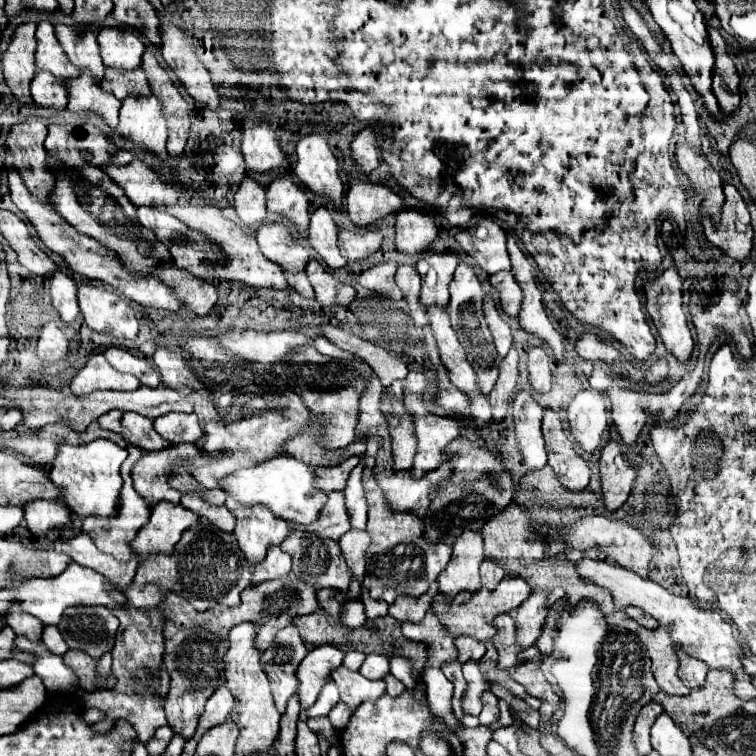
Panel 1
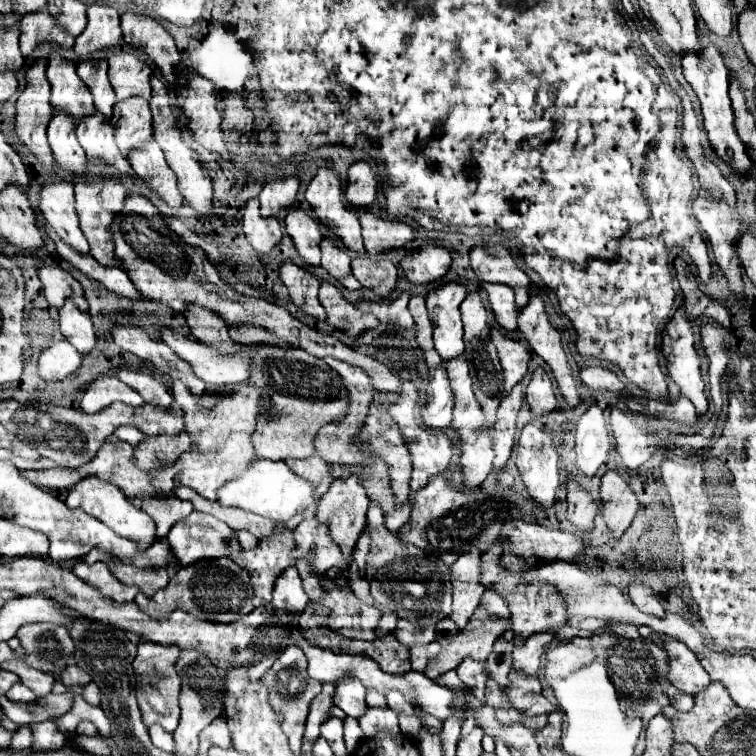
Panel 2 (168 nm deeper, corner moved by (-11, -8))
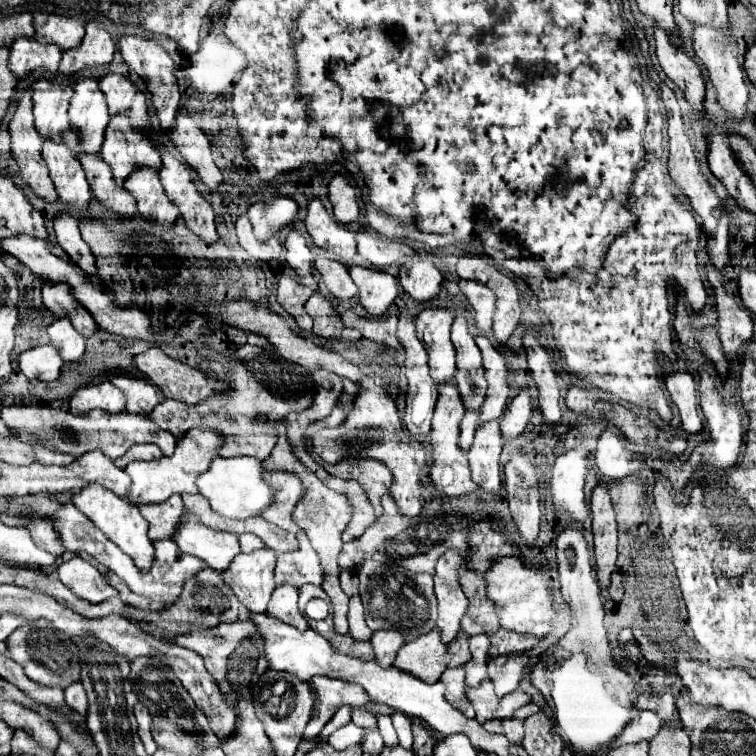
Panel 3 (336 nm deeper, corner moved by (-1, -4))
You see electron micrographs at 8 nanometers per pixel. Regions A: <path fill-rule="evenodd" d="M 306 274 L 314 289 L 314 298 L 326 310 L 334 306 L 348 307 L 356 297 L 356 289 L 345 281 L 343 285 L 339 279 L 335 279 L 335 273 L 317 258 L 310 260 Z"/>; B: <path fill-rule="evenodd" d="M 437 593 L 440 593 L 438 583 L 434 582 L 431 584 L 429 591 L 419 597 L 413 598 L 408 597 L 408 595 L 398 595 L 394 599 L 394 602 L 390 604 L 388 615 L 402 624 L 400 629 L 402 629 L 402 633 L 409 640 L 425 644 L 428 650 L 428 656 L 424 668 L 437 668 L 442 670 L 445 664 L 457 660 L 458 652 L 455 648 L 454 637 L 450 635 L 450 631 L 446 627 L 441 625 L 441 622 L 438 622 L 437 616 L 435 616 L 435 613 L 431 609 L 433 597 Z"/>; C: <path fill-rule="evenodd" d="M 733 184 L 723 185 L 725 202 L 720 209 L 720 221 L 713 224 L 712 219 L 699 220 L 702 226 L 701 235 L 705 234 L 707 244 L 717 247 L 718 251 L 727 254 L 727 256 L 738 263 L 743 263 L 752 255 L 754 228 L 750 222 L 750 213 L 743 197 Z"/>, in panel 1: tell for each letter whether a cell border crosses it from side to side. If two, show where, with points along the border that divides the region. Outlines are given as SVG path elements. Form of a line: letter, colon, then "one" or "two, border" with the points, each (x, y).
A: one
B: two, border (431, 609), (419, 622), (406, 621), (402, 624)
C: one

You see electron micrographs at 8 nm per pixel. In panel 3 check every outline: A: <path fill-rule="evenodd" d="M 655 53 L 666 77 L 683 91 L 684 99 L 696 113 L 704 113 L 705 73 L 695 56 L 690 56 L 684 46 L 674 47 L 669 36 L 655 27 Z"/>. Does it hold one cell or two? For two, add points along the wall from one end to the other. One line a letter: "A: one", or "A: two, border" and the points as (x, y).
A: one

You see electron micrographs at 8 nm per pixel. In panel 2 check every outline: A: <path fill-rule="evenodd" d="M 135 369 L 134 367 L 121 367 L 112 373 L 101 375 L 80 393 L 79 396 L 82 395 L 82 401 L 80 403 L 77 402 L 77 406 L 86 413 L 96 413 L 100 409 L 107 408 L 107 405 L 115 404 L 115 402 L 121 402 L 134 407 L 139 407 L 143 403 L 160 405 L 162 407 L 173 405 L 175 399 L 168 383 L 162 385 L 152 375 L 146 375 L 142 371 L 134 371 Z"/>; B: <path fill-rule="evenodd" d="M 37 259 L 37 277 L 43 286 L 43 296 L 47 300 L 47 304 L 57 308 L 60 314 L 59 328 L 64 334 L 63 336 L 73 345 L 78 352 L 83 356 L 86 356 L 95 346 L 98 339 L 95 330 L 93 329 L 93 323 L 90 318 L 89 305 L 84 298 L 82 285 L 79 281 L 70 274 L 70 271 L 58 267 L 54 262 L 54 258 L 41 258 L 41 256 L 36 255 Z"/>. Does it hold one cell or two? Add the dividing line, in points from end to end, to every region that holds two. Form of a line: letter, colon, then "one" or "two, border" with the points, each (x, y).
A: two, border (112, 372), (126, 384), (129, 384), (144, 402)
B: two, border (60, 309), (67, 299), (71, 299), (81, 310), (86, 312)

